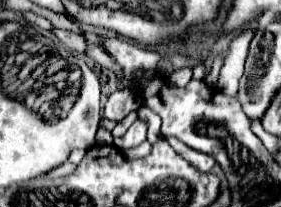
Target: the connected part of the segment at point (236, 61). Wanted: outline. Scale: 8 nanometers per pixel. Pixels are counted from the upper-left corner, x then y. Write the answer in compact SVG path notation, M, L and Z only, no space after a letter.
M245 28L245 32L239 32L235 36L235 40L231 42L231 48L229 48L229 52L225 56L225 64L221 68L217 88L221 88L229 96L237 96L239 78L241 78L241 72L243 72L243 64L245 64L245 56L247 56L251 38L253 38L251 28Z

